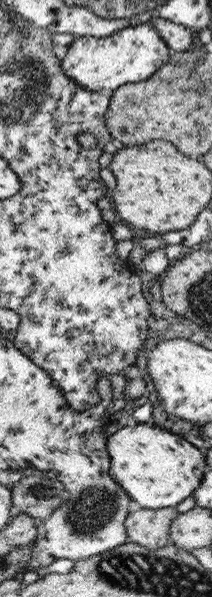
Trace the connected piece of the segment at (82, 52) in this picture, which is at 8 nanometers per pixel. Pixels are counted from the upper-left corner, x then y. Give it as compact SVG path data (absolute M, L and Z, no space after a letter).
M141 23L137 26L119 28L113 34L105 38L91 36L74 37L67 48L67 52L60 60L61 70L79 86L87 90L97 91L107 88L114 91L118 86L147 80L164 62L168 61L169 48L163 39L157 34L155 27L149 23Z

